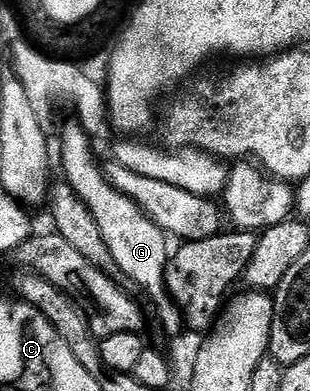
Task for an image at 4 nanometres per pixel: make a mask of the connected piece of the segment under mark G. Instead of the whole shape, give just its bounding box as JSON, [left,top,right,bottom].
[61,122,185,336]

